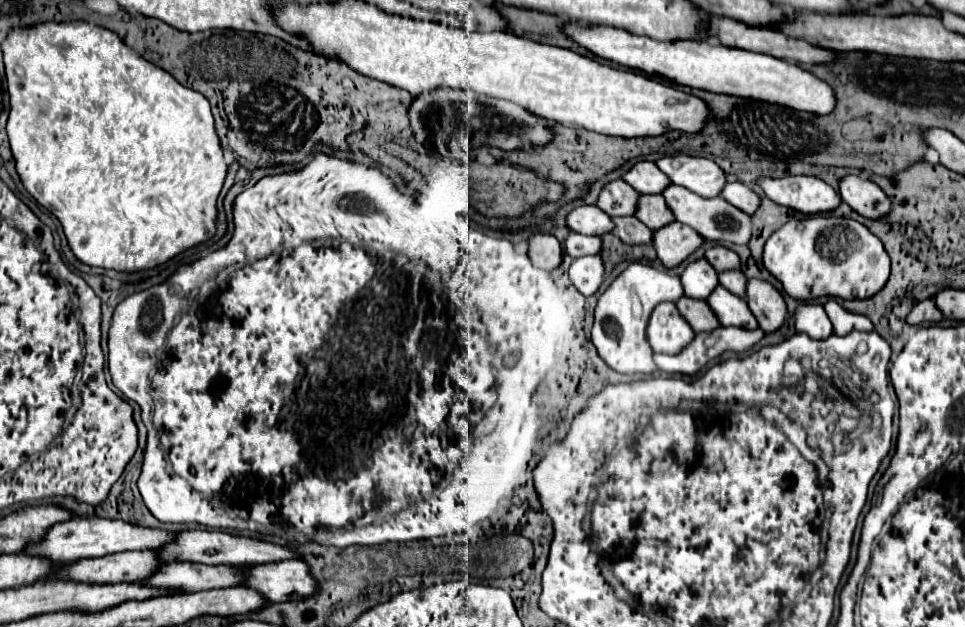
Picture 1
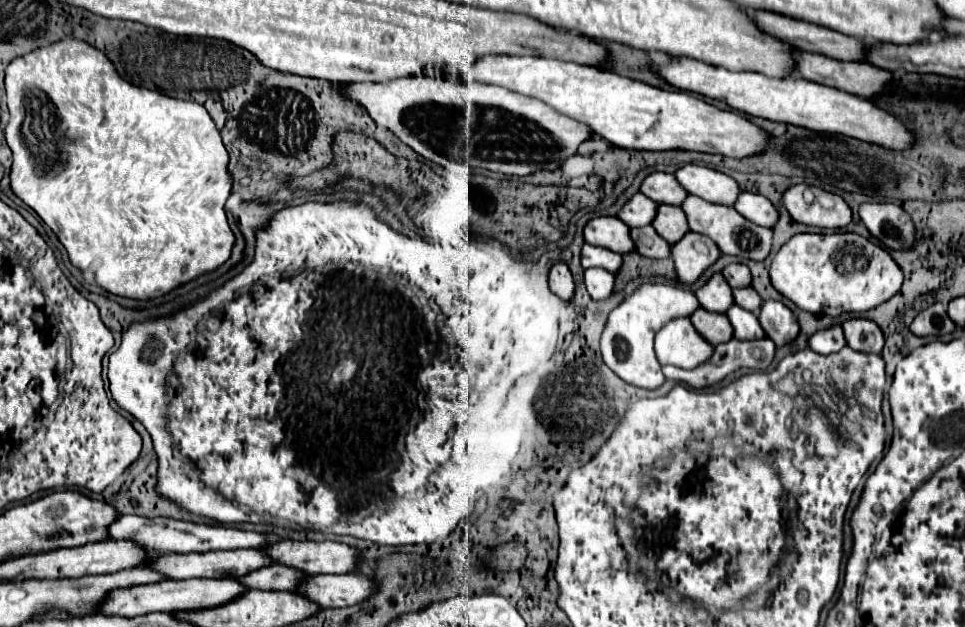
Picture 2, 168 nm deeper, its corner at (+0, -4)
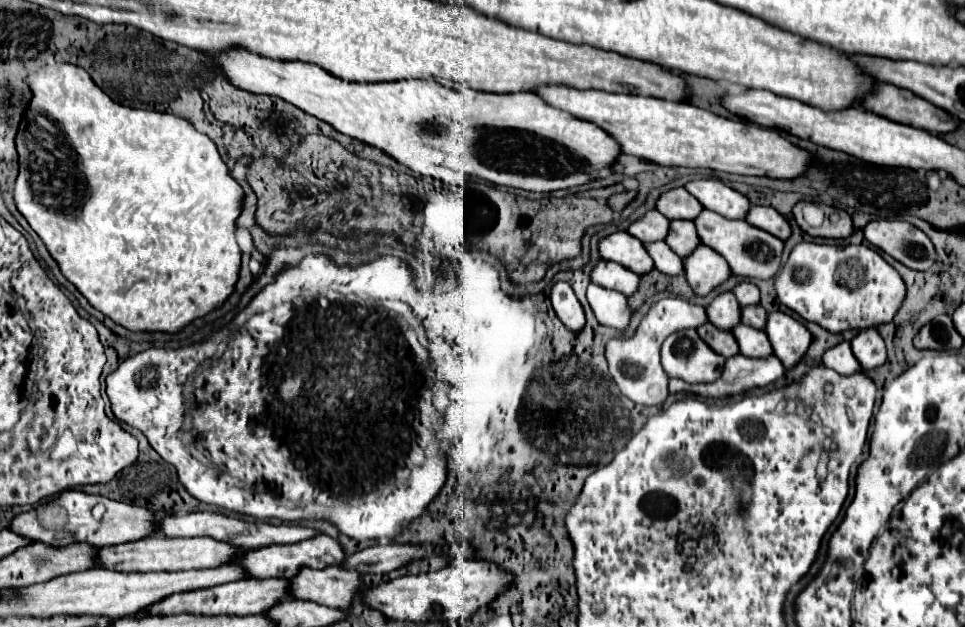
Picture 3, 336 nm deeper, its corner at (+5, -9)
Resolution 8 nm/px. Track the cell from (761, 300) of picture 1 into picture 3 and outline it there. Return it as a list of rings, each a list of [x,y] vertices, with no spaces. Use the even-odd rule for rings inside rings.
[[[784,312],[768,314],[764,332],[768,334],[774,354],[786,368],[794,366],[804,356],[812,342],[812,334],[798,320]]]

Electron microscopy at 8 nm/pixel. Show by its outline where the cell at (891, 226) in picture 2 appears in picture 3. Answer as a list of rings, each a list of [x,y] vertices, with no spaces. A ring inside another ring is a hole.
[[[874,220],[864,228],[864,238],[902,262],[912,270],[928,270],[934,264],[936,252],[928,236],[902,220]]]

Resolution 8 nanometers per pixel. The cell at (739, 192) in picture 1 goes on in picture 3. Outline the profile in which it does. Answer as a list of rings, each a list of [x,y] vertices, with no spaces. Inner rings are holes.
[[[750,206],[744,220],[756,228],[762,228],[762,230],[774,234],[780,240],[786,240],[790,236],[790,224],[786,222],[786,218],[782,214],[778,214],[770,206]]]

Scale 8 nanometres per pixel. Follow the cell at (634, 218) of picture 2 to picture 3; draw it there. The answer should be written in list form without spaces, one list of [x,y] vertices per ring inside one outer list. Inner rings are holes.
[[[650,210],[642,218],[632,222],[628,232],[642,242],[654,242],[664,240],[664,236],[668,234],[668,224],[670,220],[666,220],[658,210]]]

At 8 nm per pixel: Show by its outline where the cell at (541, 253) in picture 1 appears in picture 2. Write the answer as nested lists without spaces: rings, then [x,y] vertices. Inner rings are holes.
[[[559,263],[559,265],[551,267],[551,271],[549,271],[549,287],[563,301],[571,301],[571,297],[575,293],[575,283],[573,283],[573,275],[567,269],[565,263]]]

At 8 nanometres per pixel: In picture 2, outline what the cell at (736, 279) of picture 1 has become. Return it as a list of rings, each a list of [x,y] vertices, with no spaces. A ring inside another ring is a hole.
[[[747,287],[747,289],[735,289],[733,297],[735,297],[735,303],[739,307],[743,307],[743,309],[747,309],[751,313],[757,313],[761,309],[761,303],[763,303],[763,299],[759,297],[759,293],[755,289],[751,289],[751,287]]]

